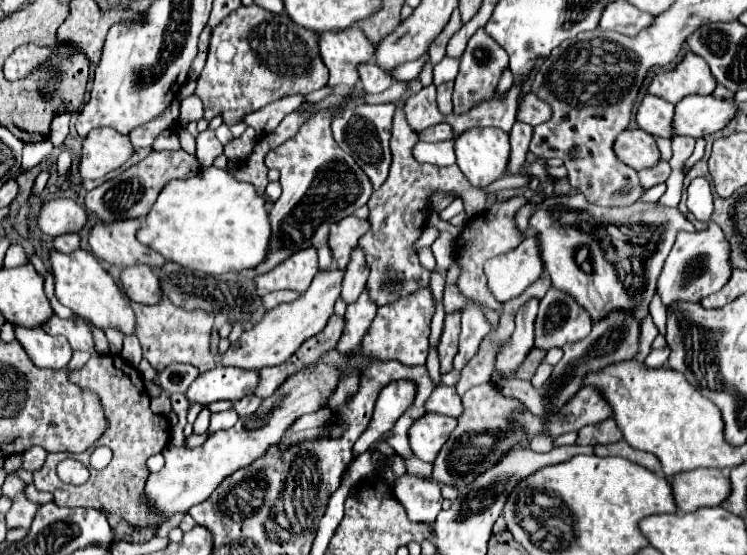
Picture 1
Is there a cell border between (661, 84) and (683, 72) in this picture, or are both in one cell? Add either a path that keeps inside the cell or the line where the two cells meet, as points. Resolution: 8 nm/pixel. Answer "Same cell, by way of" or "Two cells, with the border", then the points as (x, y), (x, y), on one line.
Same cell, by way of (674, 85)

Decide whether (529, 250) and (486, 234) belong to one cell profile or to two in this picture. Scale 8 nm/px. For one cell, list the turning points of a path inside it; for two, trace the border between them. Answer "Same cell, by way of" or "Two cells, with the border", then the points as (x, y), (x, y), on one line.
Two cells, with the border (503, 304), (494, 297), (492, 290), (489, 288), (484, 271), (485, 262), (517, 249), (518, 245), (521, 245), (525, 238)

